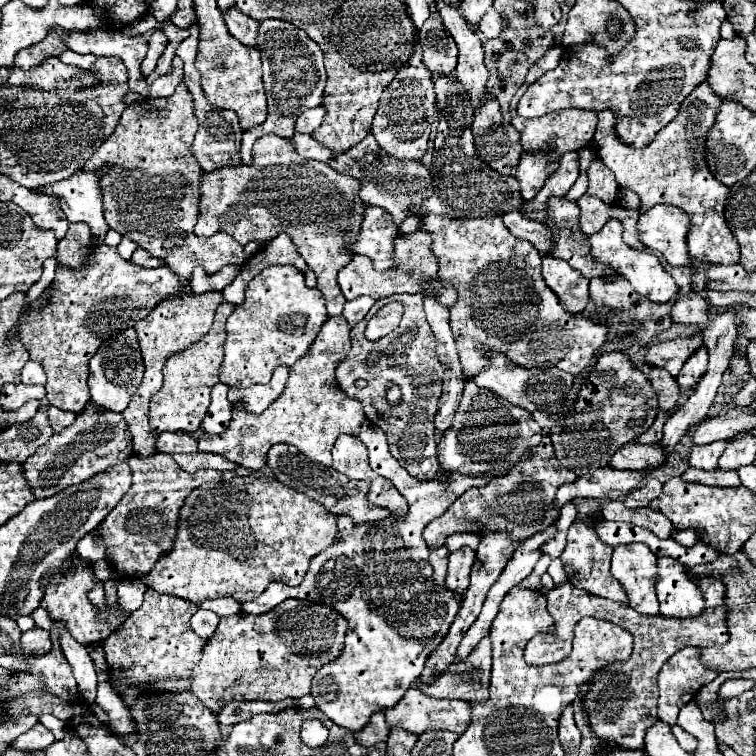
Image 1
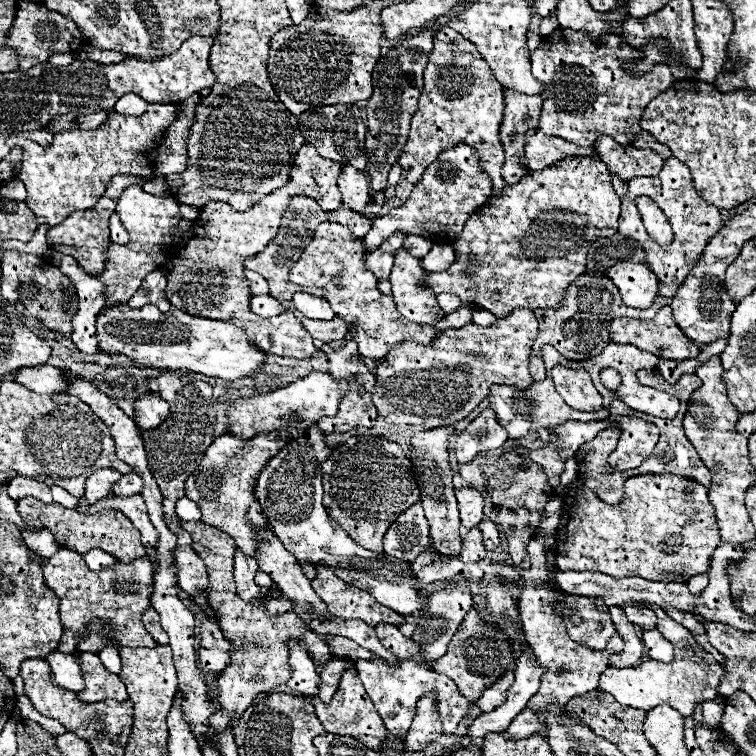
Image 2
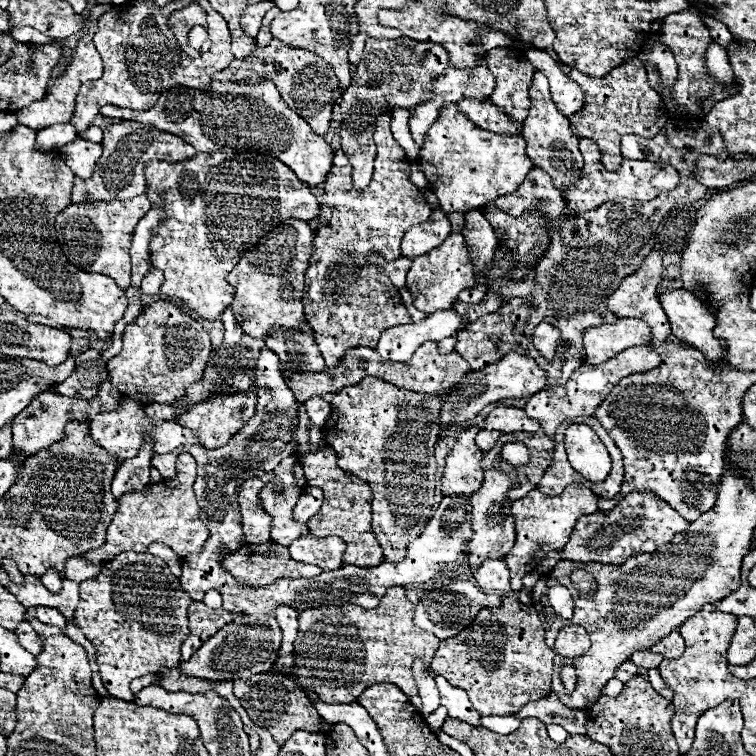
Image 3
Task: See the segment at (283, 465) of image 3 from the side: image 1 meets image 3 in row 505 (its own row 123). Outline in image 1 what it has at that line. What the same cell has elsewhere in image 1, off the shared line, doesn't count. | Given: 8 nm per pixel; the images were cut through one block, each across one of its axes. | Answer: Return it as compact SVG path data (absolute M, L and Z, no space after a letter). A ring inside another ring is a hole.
M264 20L258 28L258 38L264 38L260 44L260 54L264 70L264 88L268 98L268 118L264 124L244 132L240 148L242 162L250 162L252 146L264 134L292 136L296 118L304 110L322 104L322 94L326 86L322 50L304 30L298 30L294 24L284 20Z

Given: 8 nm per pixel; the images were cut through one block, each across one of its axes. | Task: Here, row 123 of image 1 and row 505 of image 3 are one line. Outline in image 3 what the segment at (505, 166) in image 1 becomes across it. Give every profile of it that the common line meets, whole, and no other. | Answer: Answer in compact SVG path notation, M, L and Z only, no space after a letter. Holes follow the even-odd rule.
M486 470L482 488L470 498L474 538L468 546L468 564L472 568L480 566L488 558L502 560L514 546L514 516L510 514L510 504L506 502L506 492L514 486L516 486L516 480L510 474L500 470Z

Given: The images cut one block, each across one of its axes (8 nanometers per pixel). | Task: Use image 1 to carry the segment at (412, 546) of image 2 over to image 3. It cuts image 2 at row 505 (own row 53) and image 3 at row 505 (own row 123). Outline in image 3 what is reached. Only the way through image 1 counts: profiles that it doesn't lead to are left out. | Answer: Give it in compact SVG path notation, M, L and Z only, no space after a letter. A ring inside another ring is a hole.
M366 376L356 386L342 388L332 400L332 412L326 420L324 432L328 442L332 444L338 466L362 480L366 480L372 490L372 530L384 548L384 558L388 562L400 562L406 556L406 546L410 540L418 538L424 524L432 516L434 490L436 490L436 460L434 460L434 444L438 442L438 414L442 408L440 398L422 396L414 392L406 392L386 384L374 376Z

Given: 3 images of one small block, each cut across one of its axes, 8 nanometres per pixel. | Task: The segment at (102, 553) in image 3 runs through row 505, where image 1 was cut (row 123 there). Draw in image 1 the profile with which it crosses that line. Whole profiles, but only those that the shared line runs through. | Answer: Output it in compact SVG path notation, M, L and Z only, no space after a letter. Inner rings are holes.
M180 84L176 92L168 98L146 98L138 106L128 106L116 130L110 138L92 154L86 162L84 170L98 170L102 164L110 164L110 170L102 176L102 194L104 194L104 218L112 230L130 238L140 248L148 250L150 256L162 258L164 266L168 266L178 278L190 280L190 274L196 266L202 266L208 274L214 274L226 264L244 264L242 244L230 238L224 232L218 232L210 238L200 238L194 234L194 224L200 212L200 182L202 182L202 168L198 160L192 158L190 146L196 134L198 122L192 110L192 94L186 84Z

